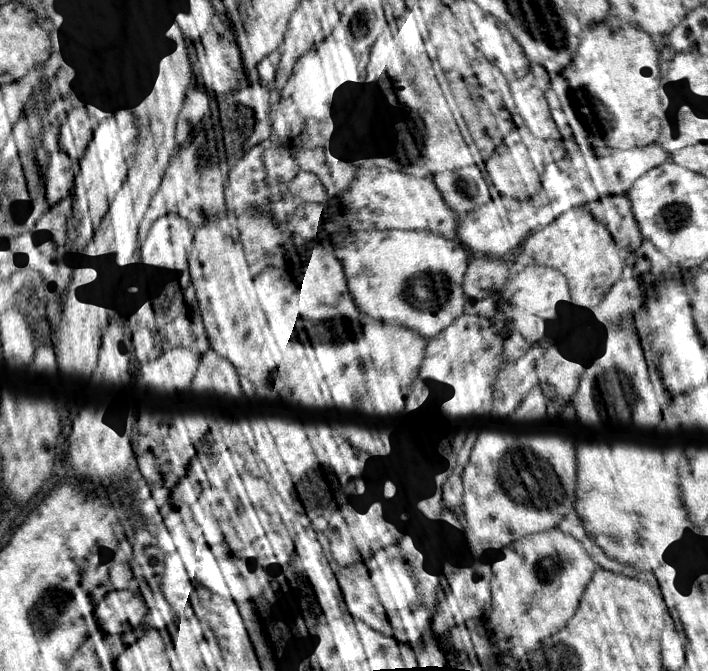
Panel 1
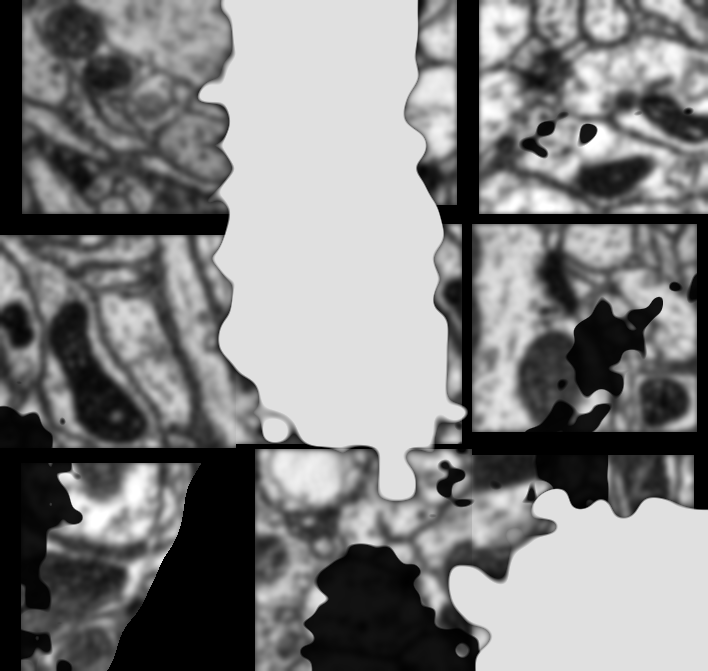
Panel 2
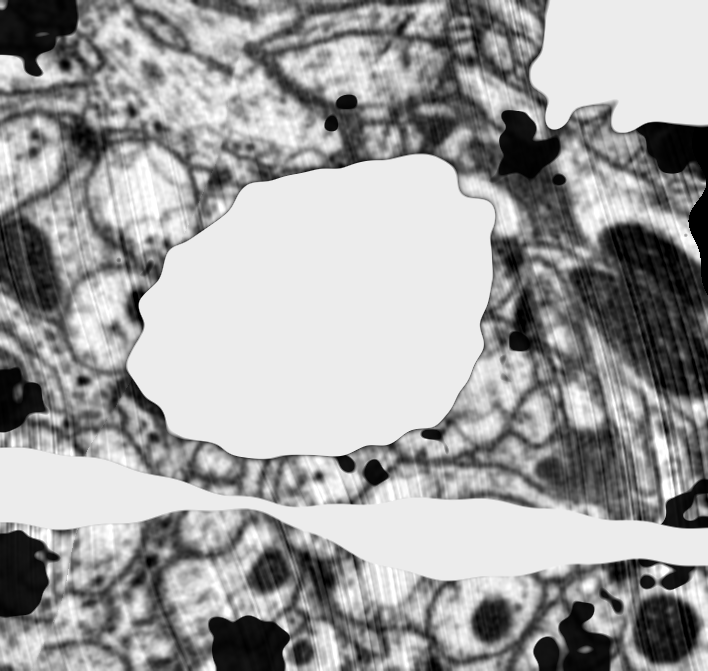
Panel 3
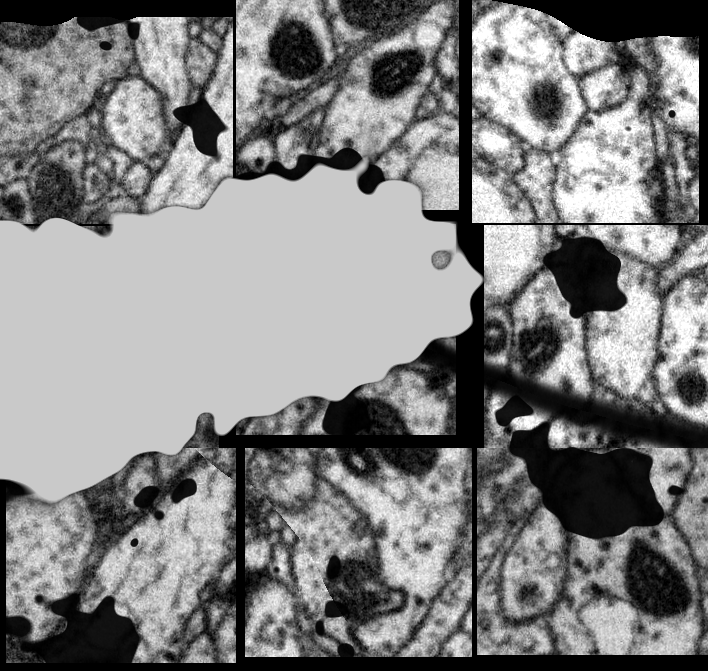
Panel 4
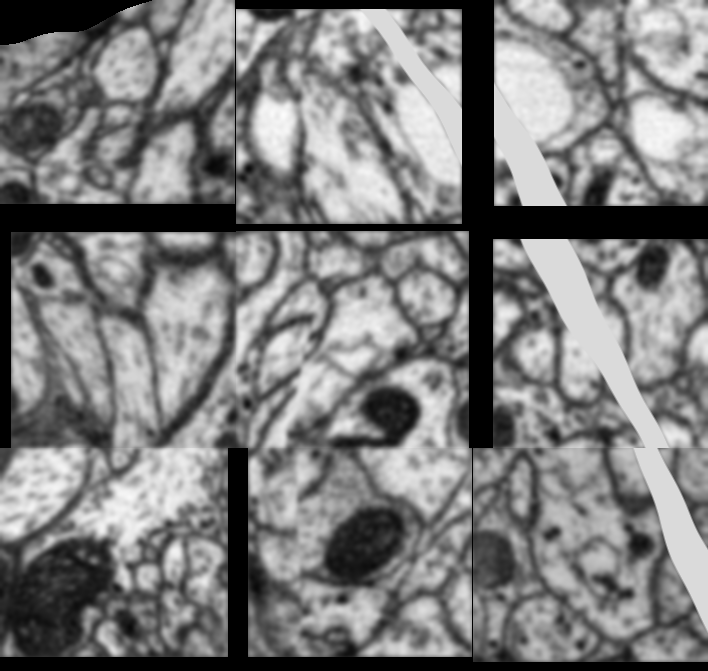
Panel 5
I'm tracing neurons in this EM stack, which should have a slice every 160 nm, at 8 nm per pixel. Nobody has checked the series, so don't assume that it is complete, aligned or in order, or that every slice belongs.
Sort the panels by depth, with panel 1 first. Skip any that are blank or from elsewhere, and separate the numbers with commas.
1, 4, 5, 3, 2

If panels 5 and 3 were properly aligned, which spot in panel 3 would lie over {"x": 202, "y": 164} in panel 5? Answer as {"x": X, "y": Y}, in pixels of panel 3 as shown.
{"x": 449, "y": 100}

